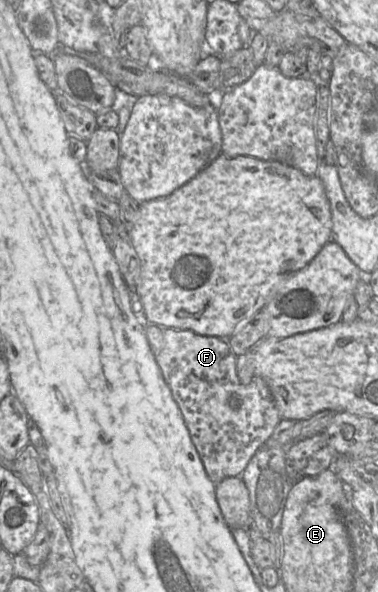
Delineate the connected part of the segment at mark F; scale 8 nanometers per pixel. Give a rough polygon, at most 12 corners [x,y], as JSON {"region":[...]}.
{"region":[[145,332],[208,477],[240,476],[282,419],[227,339]]}

